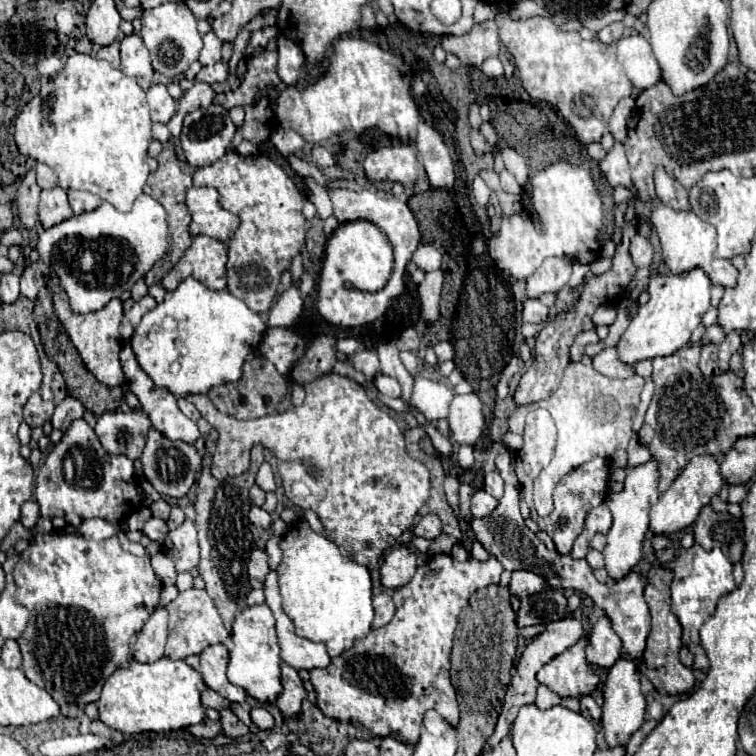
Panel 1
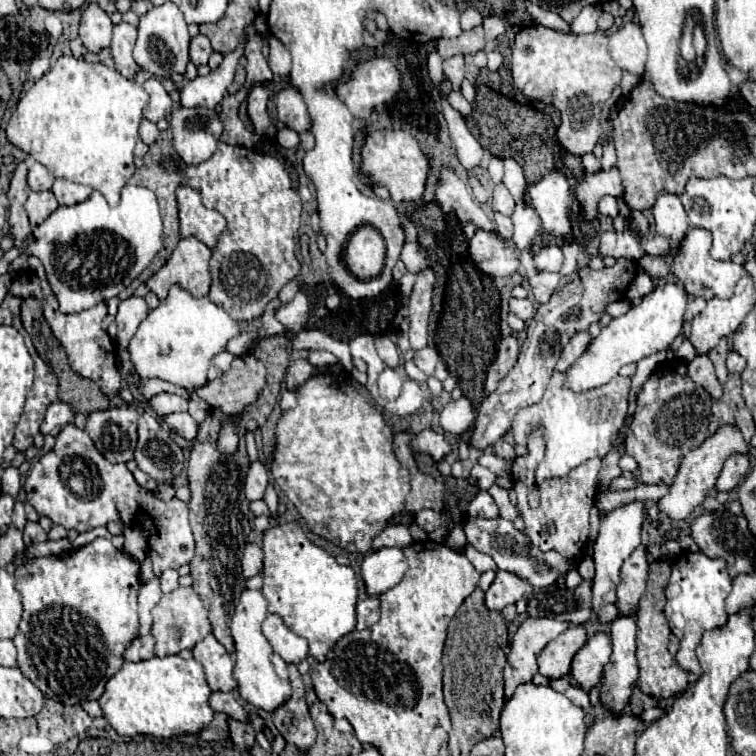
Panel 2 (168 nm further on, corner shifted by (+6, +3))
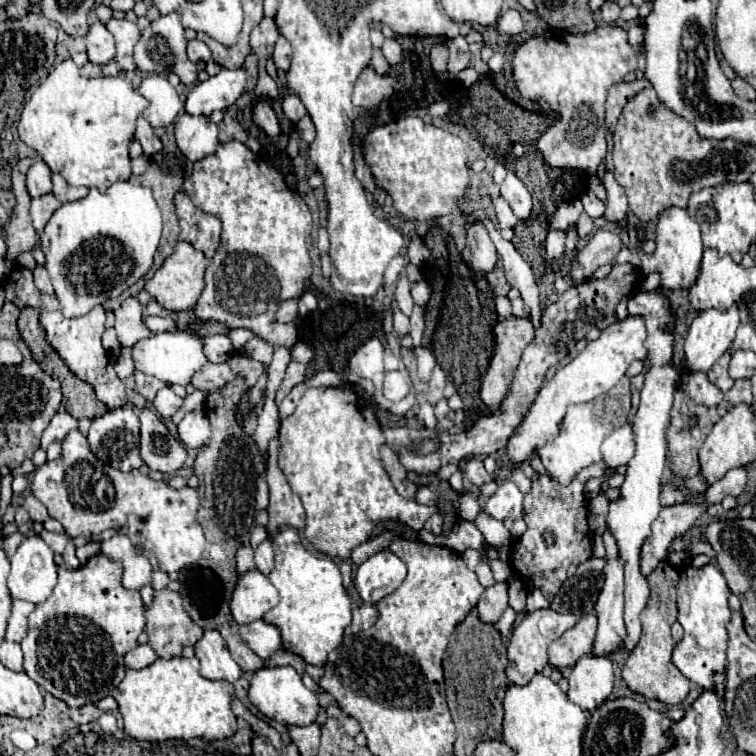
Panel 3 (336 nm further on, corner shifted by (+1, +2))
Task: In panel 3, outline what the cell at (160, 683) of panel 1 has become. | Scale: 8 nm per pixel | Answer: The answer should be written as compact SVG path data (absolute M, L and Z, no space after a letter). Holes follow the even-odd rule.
M172 657L156 659L146 669L128 669L112 697L124 719L124 731L138 741L166 741L202 737L208 741L226 739L236 731L236 715L230 709L226 681L210 681L200 675L198 659Z

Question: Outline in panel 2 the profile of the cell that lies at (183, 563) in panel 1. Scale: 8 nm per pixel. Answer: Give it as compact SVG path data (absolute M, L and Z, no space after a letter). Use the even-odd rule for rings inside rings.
M67 424L59 432L53 450L43 454L35 462L35 466L29 470L29 476L25 480L25 494L27 494L29 504L41 516L51 518L53 524L59 524L67 530L75 528L77 532L85 532L85 530L91 530L95 526L107 526L107 522L111 522L111 520L115 520L115 522L121 520L127 526L131 526L131 524L143 526L149 532L149 538L151 538L149 558L153 562L153 572L157 576L167 568L179 568L183 564L189 564L195 556L195 540L193 540L193 532L191 532L191 526L189 526L189 508L187 508L187 504L181 502L179 498L171 498L171 500L163 502L153 492L139 486L125 464L111 464L109 460L105 460L97 452L97 448L93 446L87 432L79 430L75 424Z

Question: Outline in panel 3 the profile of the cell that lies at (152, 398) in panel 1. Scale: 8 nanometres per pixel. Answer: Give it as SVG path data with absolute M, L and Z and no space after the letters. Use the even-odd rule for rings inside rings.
M190 411L184 415L184 419L178 423L178 435L184 445L198 449L206 443L210 437L210 423L206 419L204 411Z

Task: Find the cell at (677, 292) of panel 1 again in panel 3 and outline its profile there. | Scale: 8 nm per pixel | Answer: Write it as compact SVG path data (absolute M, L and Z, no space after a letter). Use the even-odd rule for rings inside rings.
M628 315L626 319L616 321L608 329L604 329L602 335L596 341L590 341L574 361L570 361L552 379L548 379L542 385L526 419L508 441L506 461L510 463L510 467L518 467L518 463L530 459L536 453L536 449L542 443L546 443L546 439L552 439L554 435L558 435L558 427L568 405L592 401L598 395L608 393L618 383L618 379L624 377L628 365L634 359L646 359L648 349L644 341L646 341L646 319L640 315Z

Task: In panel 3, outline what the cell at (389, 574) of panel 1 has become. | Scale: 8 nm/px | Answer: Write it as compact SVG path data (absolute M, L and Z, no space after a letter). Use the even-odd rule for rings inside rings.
M380 551L358 567L354 585L364 603L376 605L382 597L396 591L406 579L406 563L392 551Z

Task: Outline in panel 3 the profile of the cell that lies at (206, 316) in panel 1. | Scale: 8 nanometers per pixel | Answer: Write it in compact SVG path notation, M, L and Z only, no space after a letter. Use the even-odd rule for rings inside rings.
M176 327L174 331L152 333L148 339L140 339L132 347L132 357L134 367L138 371L152 375L160 381L166 381L170 385L182 385L182 387L186 387L192 381L194 373L198 373L208 363L204 355L204 343L196 327Z

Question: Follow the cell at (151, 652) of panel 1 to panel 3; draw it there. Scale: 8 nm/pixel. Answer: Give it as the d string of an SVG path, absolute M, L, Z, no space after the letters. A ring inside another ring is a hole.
M146 643L146 645L138 645L132 651L126 653L126 667L128 669L144 669L150 663L154 663L158 659L158 655L154 653L154 649Z

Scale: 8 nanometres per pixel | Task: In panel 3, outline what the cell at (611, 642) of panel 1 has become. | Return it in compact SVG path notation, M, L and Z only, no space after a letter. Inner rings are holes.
M584 655L574 665L568 677L568 699L580 705L584 711L598 709L612 693L614 673L612 659L608 655Z

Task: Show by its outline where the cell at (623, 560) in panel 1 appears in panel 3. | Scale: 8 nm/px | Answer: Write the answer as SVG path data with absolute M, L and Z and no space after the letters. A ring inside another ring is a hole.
M620 557L608 559L604 567L604 587L596 601L598 633L594 655L608 655L616 651L626 637L626 627L622 621L624 611L624 561Z

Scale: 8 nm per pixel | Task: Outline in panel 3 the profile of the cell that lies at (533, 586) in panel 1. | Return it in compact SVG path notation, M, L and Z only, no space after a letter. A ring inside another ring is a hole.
M496 583L484 591L476 609L484 623L496 623L508 607L508 583Z

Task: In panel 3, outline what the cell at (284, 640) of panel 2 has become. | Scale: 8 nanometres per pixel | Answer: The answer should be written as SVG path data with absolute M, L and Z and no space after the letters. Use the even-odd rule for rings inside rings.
M262 619L254 621L252 625L242 625L240 635L248 643L248 647L256 655L260 655L264 661L268 661L278 651L286 651L280 629L276 625L270 625L266 621L262 621Z

